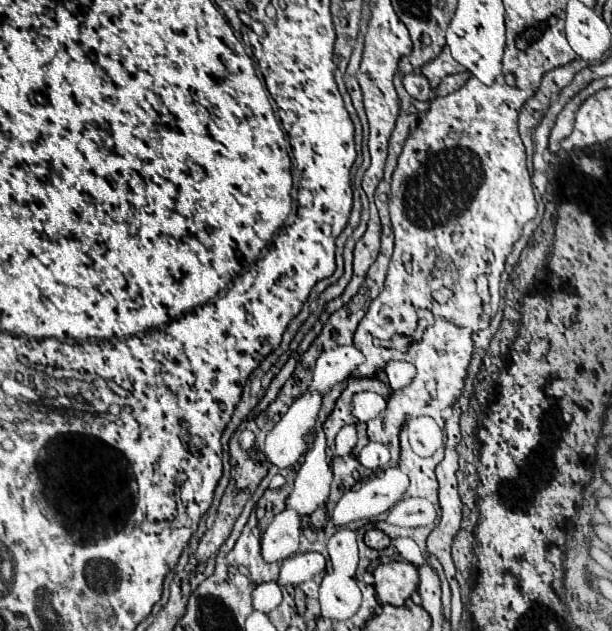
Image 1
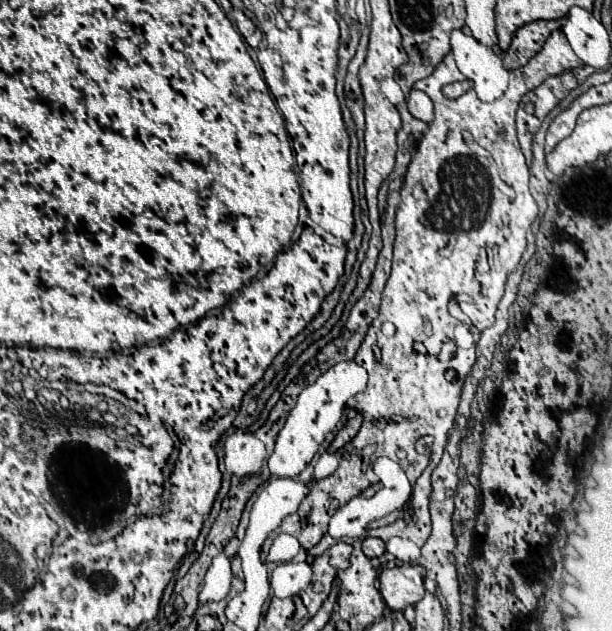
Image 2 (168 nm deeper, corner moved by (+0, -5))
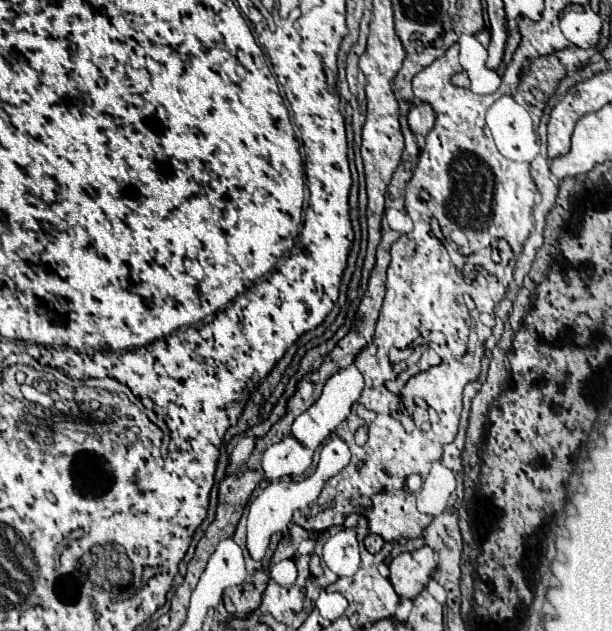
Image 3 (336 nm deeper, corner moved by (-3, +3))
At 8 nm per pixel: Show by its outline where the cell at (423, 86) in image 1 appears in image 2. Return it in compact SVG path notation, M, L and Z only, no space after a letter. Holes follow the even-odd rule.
M411 89L409 95L407 95L407 107L409 107L411 115L415 115L421 121L429 123L433 119L433 101L423 91Z

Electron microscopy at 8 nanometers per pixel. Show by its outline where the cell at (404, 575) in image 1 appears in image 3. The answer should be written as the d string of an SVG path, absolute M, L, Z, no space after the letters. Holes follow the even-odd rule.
M424 545L412 553L400 553L390 561L390 583L400 597L414 599L436 571L436 555Z

